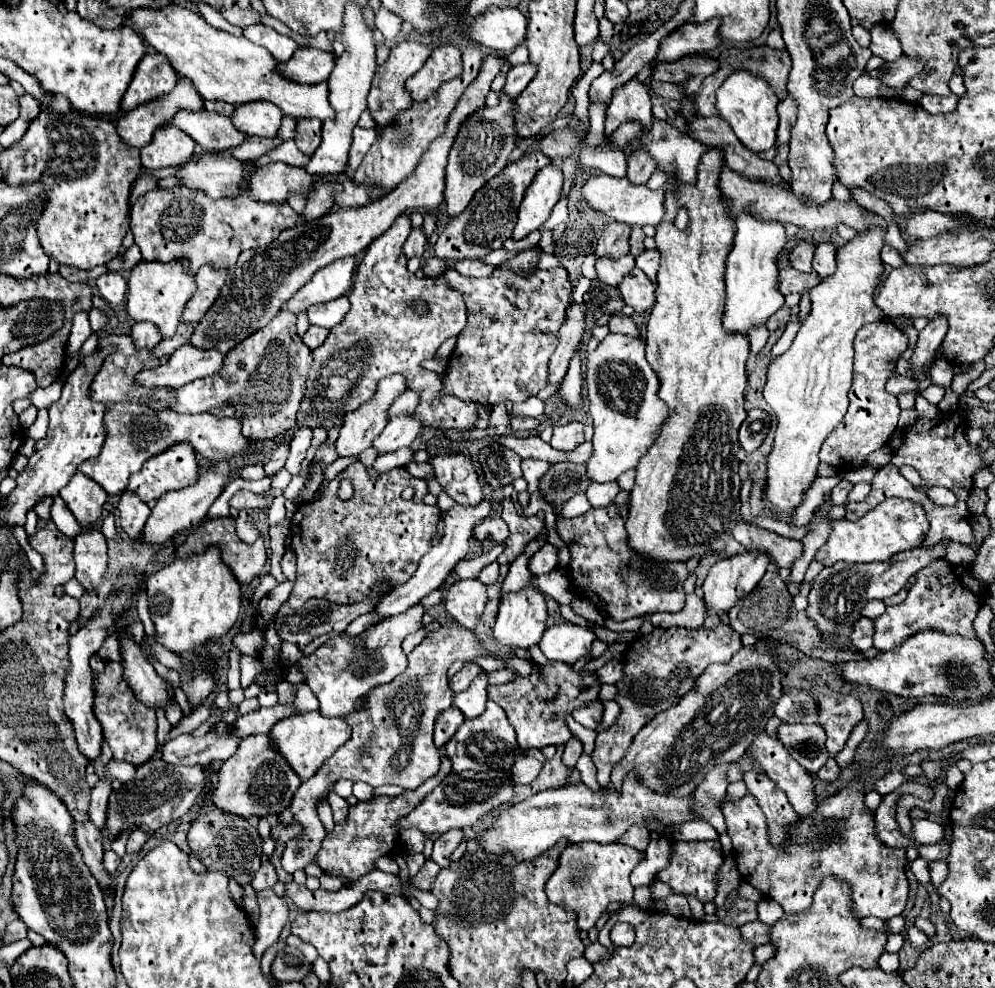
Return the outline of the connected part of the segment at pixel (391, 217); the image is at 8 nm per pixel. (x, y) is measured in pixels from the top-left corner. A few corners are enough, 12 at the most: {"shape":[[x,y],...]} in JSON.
{"shape":[[483,61],[409,179],[243,251],[189,345],[227,355],[319,269],[443,205],[449,149],[505,61]]}

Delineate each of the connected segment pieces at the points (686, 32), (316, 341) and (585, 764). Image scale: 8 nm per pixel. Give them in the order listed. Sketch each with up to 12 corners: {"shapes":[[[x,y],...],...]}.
{"shapes":[[[721,19],[685,23],[661,43],[657,59],[719,47]],[[311,325],[303,335],[309,349],[317,349],[329,329]],[[581,753],[577,769],[583,783],[599,787],[595,765],[587,753]]]}

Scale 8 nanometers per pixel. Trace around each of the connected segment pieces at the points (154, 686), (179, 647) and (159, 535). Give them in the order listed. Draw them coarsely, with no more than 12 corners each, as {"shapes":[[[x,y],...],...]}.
{"shapes":[[[121,635],[125,681],[149,707],[167,707],[165,679]],[[221,549],[145,581],[155,639],[193,651],[239,617]],[[229,463],[199,471],[193,487],[165,493],[141,543],[161,545],[195,527],[221,495]]]}

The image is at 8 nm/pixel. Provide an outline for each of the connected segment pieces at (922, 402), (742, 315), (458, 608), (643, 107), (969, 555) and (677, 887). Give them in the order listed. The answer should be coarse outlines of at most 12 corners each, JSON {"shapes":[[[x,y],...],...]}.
{"shapes":[[[917,396],[915,409],[919,418],[933,419],[936,406]],[[737,211],[725,327],[747,335],[785,303],[779,221]],[[481,581],[445,589],[445,607],[473,629],[487,603]],[[637,79],[613,95],[605,137],[627,121],[649,131],[649,89]],[[949,541],[945,555],[951,563],[971,563],[975,551]],[[719,839],[675,843],[657,879],[713,901],[723,865]]]}

